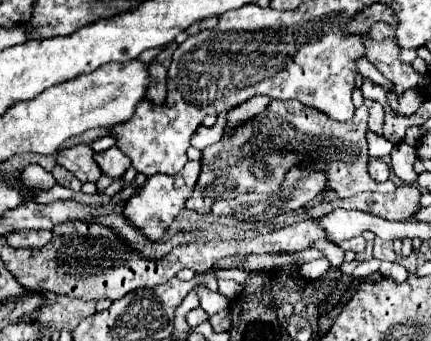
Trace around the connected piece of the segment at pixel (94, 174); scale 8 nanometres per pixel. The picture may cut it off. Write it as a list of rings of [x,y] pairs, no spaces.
[[[76,144],[72,148],[58,152],[58,164],[68,168],[82,183],[96,183],[102,175],[101,170],[93,159],[94,151],[90,144]]]

